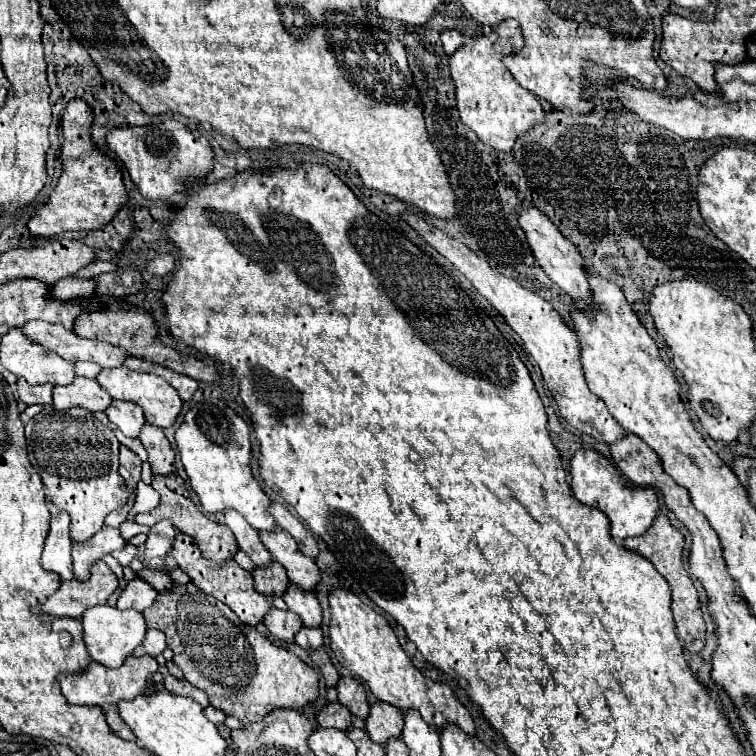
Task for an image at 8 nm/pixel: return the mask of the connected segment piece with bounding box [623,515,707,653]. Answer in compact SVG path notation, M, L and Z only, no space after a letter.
M657 515L657 519L653 521L651 529L641 535L641 537L629 537L625 539L625 547L629 551L635 551L639 553L641 557L645 557L647 561L653 563L653 567L667 579L671 591L673 591L673 603L671 603L671 611L673 611L673 617L675 617L675 627L677 627L677 635L679 639L683 639L683 645L687 651L691 653L701 653L705 649L705 631L707 631L707 625L705 625L705 619L703 619L703 611L701 611L701 601L699 601L699 595L697 595L697 589L685 569L685 563L683 563L683 543L685 543L685 535L675 527L671 525L669 517L665 515Z

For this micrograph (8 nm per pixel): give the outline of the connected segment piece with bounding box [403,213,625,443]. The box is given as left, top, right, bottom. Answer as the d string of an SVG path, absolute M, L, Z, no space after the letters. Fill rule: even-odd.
M405 213L403 219L415 231L419 231L419 235L423 235L423 239L431 247L435 247L443 257L447 257L475 285L475 289L481 291L481 295L485 295L485 299L491 301L491 305L505 317L505 321L511 319L509 321L511 329L523 339L527 351L531 353L531 357L539 365L541 375L543 375L551 395L555 397L555 401L559 405L561 417L571 427L575 427L581 433L593 435L597 441L605 441L605 443L613 443L625 435L623 427L619 423L615 423L615 419L609 413L609 409L605 407L605 403L589 391L585 375L583 375L583 367L579 363L579 343L575 341L575 333L563 323L561 315L551 307L551 303L541 299L535 291L521 287L517 281L507 279L499 271L495 271L489 263L485 263L485 259L475 255L471 249L467 249L457 239L453 239L447 233L439 231L437 227L429 225L425 219L417 219L411 213Z

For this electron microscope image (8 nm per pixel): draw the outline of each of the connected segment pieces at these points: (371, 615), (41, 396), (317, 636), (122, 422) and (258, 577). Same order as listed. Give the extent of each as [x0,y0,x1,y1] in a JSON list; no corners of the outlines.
[[329,587,475,735],[17,379,53,405],[295,627,323,649],[105,399,145,437],[251,561,289,597]]

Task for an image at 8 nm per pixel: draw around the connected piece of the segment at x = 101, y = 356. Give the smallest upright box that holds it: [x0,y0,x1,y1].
[19,321,127,369]

